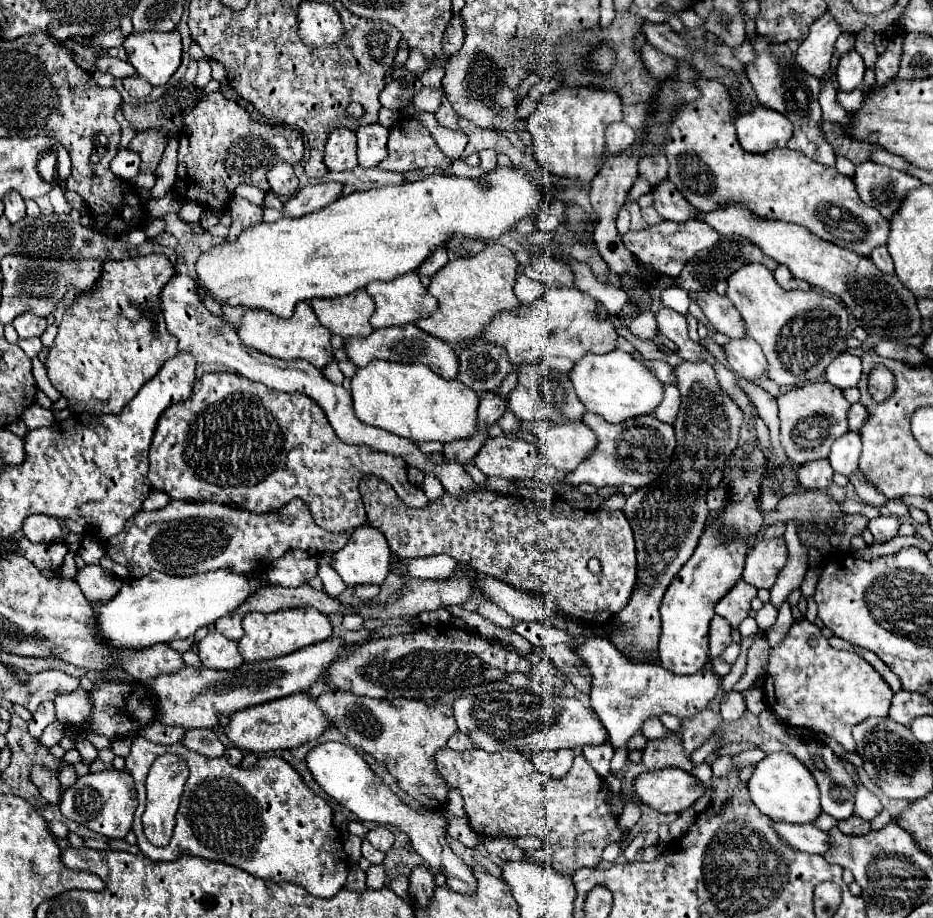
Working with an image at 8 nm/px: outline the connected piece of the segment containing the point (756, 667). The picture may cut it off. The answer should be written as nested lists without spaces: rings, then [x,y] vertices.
[[[756,637],[754,645],[748,651],[748,665],[744,675],[740,677],[740,681],[734,685],[734,691],[746,691],[752,687],[752,683],[756,681],[756,677],[764,675],[766,663],[768,663],[768,653],[770,653],[770,645],[766,641],[766,637]]]

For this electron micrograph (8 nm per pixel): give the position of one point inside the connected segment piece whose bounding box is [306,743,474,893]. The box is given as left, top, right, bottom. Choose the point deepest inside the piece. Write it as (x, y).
(341, 771)

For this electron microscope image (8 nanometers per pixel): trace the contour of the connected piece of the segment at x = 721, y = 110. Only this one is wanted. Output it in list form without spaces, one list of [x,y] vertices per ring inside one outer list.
[[[698,79],[694,83],[700,91],[700,97],[682,103],[668,125],[666,131],[666,143],[664,143],[664,155],[670,163],[670,179],[678,181],[678,191],[684,191],[684,197],[698,209],[698,211],[714,211],[718,205],[726,203],[738,203],[754,211],[758,217],[766,219],[778,219],[786,223],[798,223],[806,227],[808,231],[816,233],[818,237],[838,245],[846,247],[850,251],[856,251],[858,255],[868,257],[870,251],[878,245],[886,245],[888,239],[888,221],[878,215],[872,207],[866,207],[856,193],[856,187],[852,179],[842,177],[834,167],[826,169],[812,159],[808,159],[802,153],[796,153],[792,149],[772,149],[766,153],[746,153],[738,139],[736,139],[736,127],[734,127],[734,115],[738,115],[738,103],[734,101],[730,89],[722,83],[722,79]]]

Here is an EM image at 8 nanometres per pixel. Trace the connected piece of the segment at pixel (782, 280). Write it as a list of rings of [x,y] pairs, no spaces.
[[[778,265],[778,269],[772,273],[776,283],[782,287],[782,289],[808,289],[810,285],[806,281],[800,281],[800,279],[794,279],[788,271],[788,267],[782,267]]]

